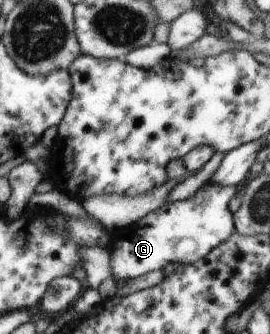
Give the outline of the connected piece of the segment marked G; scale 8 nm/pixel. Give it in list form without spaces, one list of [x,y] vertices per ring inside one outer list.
[[[207,181],[192,197],[162,205],[160,209],[142,217],[136,225],[128,225],[113,232],[107,245],[109,275],[119,281],[160,271],[170,263],[188,265],[206,257],[212,249],[228,240],[235,231],[234,214],[229,203],[236,193],[232,185],[216,185]]]

